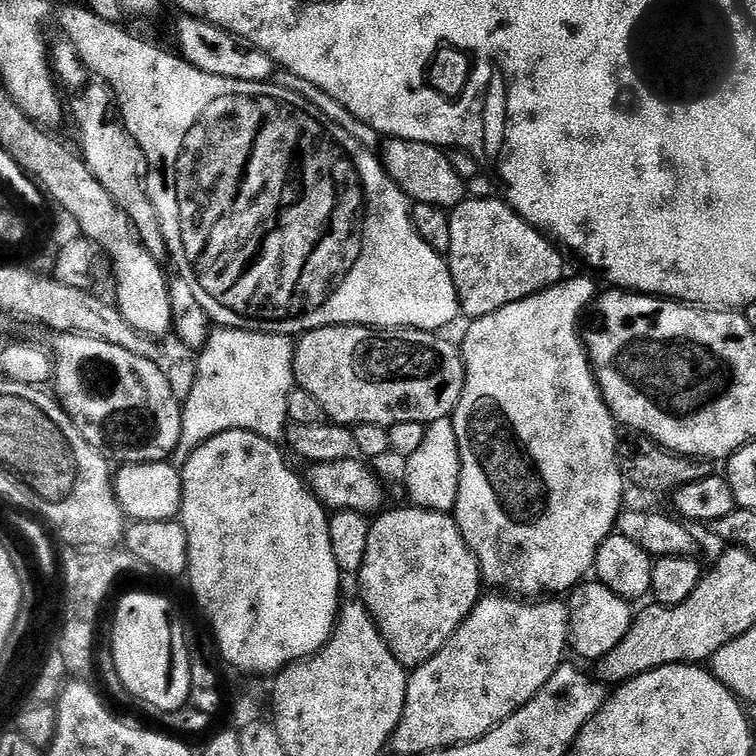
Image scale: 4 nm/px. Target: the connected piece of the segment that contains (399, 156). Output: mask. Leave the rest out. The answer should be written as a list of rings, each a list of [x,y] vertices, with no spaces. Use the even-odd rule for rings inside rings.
[[[389,139],[382,148],[382,163],[393,182],[415,203],[451,210],[466,198],[466,182],[454,174],[448,152],[435,148],[433,144]]]

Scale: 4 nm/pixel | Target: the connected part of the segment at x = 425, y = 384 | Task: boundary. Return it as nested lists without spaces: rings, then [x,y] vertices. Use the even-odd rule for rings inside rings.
[[[336,324],[333,328],[319,328],[313,332],[305,332],[295,341],[296,357],[294,358],[294,370],[296,371],[295,383],[304,388],[322,406],[325,417],[331,423],[345,426],[358,424],[383,424],[391,426],[402,422],[418,422],[425,426],[447,420],[456,411],[458,402],[462,398],[462,390],[466,382],[466,370],[464,369],[464,354],[459,347],[456,348],[448,340],[443,340],[443,335],[434,332],[423,332],[417,328],[361,328],[358,324]]]

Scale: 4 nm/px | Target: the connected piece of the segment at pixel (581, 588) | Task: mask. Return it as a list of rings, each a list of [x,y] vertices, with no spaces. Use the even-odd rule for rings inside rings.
[[[588,583],[577,584],[567,597],[568,638],[573,653],[576,651],[584,660],[599,662],[626,638],[634,619],[634,608],[605,584]]]

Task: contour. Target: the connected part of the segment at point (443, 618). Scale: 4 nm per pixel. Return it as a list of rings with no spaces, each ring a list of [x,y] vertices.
[[[407,507],[396,508],[393,512],[381,511],[381,516],[371,521],[370,542],[366,542],[366,558],[358,573],[358,596],[394,658],[398,658],[405,669],[415,670],[434,658],[434,654],[446,646],[458,626],[472,613],[476,603],[482,599],[482,577],[478,558],[470,550],[466,538],[462,538],[455,515]]]

